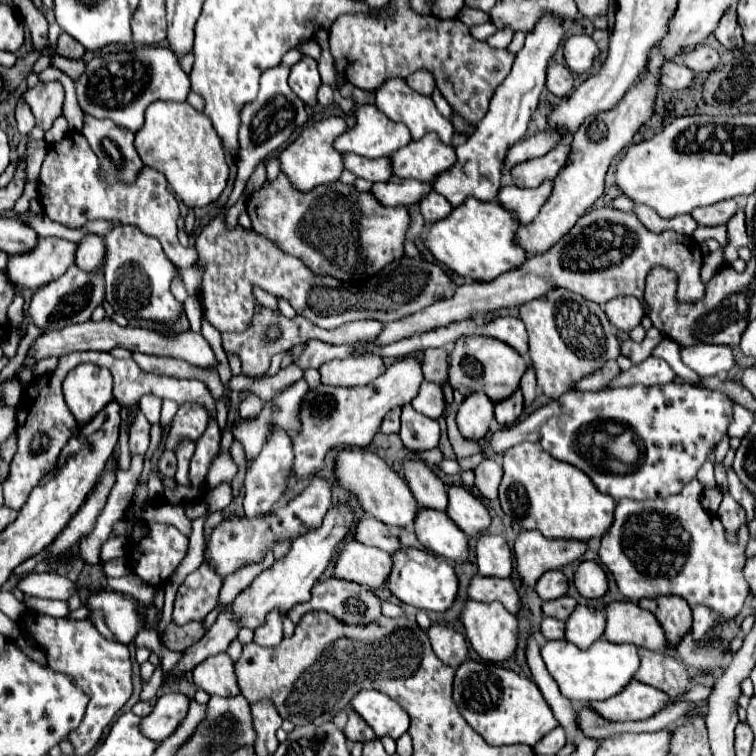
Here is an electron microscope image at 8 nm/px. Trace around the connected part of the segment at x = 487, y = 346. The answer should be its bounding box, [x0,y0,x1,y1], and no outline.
[449,336,527,402]

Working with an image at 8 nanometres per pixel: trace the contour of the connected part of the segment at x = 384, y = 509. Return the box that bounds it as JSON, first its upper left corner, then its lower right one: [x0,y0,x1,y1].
[335,448,419,528]

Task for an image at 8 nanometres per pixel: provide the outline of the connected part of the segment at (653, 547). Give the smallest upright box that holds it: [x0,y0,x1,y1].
[599,478,749,630]

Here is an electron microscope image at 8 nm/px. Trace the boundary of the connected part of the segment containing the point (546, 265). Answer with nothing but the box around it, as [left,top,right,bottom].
[295,208,705,370]

